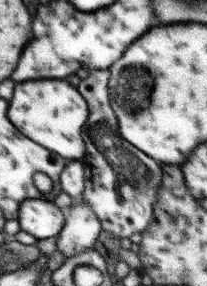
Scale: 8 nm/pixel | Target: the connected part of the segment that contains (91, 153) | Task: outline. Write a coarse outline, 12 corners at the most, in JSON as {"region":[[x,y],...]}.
{"region":[[109,69],[78,91],[87,178],[79,203],[131,238],[155,218],[162,167],[118,133]]}

